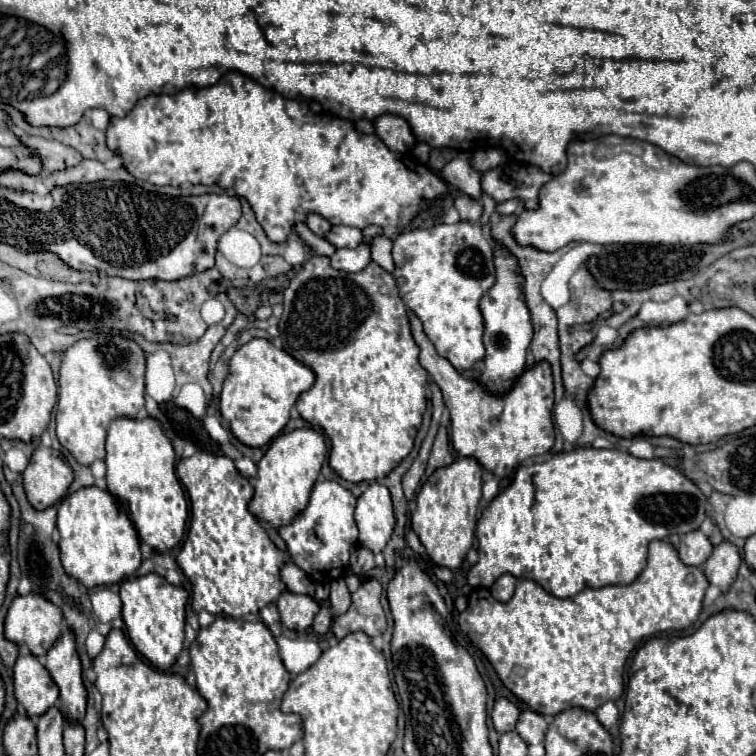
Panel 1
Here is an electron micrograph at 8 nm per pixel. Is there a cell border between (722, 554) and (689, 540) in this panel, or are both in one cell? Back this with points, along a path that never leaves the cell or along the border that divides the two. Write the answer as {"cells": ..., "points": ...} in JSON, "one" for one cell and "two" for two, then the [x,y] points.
{"cells":"two","points":[[701,567],[702,564],[709,558],[709,555],[711,555],[714,547]]}

